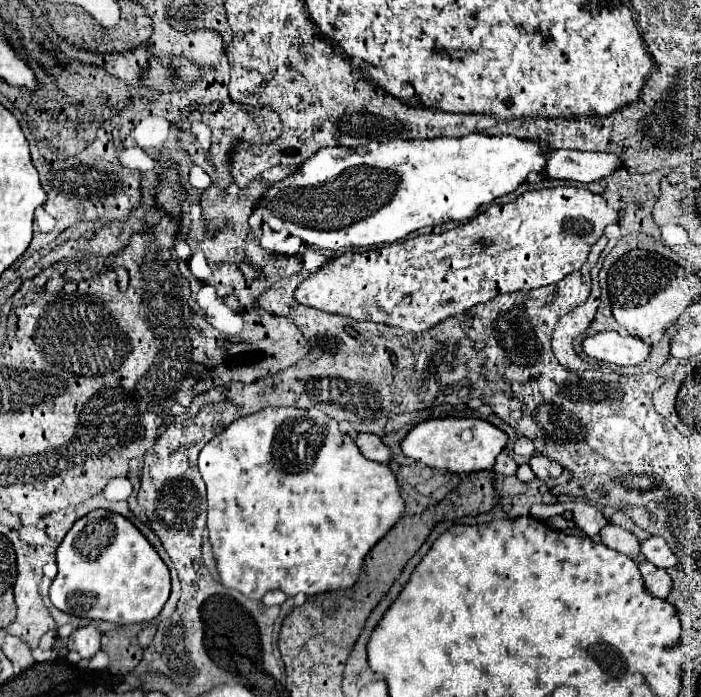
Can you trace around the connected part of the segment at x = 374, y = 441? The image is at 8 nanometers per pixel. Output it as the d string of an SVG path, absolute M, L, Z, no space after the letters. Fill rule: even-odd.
M359 433L353 443L357 443L357 449L371 461L377 461L377 463L389 463L391 461L391 453L389 453L389 447L385 447L381 443L381 439L373 433Z

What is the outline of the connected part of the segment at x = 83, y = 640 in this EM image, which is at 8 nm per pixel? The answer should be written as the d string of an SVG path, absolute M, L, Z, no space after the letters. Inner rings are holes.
M87 625L87 627L79 627L75 629L69 639L67 639L67 645L69 649L77 651L83 659L91 659L99 649L101 649L101 633L99 629L95 629L93 625Z

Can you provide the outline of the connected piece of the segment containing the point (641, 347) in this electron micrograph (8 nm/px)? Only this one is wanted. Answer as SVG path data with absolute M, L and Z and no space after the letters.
M605 331L593 337L587 337L583 341L583 351L589 357L603 363L641 365L649 357L651 347L643 339L617 333L617 331Z

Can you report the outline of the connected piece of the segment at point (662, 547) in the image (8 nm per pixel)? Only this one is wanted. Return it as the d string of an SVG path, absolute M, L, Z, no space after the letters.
M649 537L647 541L643 541L641 551L647 561L651 561L661 569L671 569L677 565L677 557L671 553L669 545L661 537Z

